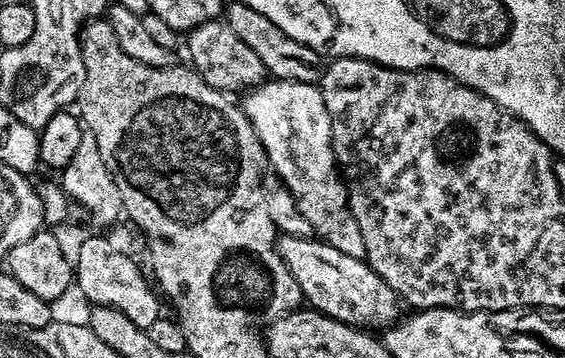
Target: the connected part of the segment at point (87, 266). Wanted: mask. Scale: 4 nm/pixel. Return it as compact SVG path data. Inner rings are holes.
M88 237L77 247L76 257L74 253L74 285L77 290L80 288L86 300L92 301L93 306L105 305L117 309L126 315L126 319L138 323L138 327L143 329L148 330L162 316L161 298L157 290L150 281L148 286L143 271L118 246L111 245L104 237Z

